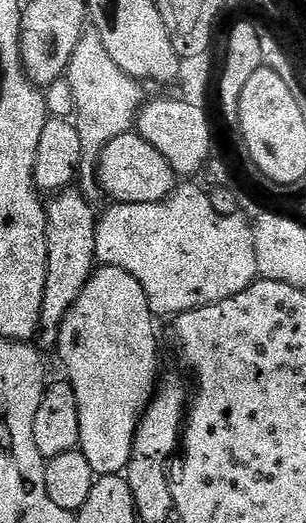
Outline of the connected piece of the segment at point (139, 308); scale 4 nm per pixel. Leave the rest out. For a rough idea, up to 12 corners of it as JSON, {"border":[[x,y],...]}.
{"border":[[98,265],[55,354],[94,475],[121,474],[159,382],[139,280]]}

